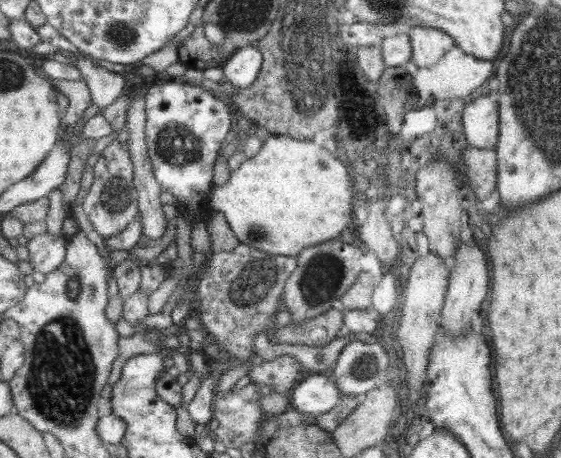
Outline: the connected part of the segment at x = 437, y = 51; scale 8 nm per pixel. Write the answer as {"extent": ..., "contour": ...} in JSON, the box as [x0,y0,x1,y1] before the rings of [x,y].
{"extent":[408,26,456,68],"contour":[[[413,26],[408,32],[412,46],[413,68],[433,66],[448,50],[456,46],[447,32],[428,26]]]}

